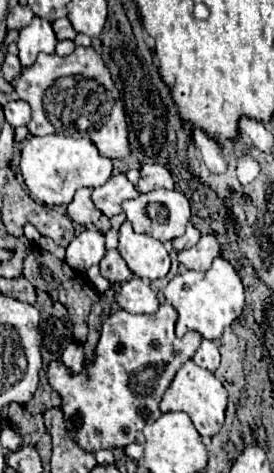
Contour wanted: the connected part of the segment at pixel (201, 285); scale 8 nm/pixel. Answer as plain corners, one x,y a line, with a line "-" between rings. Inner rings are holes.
215,258
207,272
183,270
177,274
165,288
167,302
177,310
177,336
183,336
187,330
197,330
203,338
215,340
223,330
241,316
245,306
245,290
239,278
239,272
223,258

